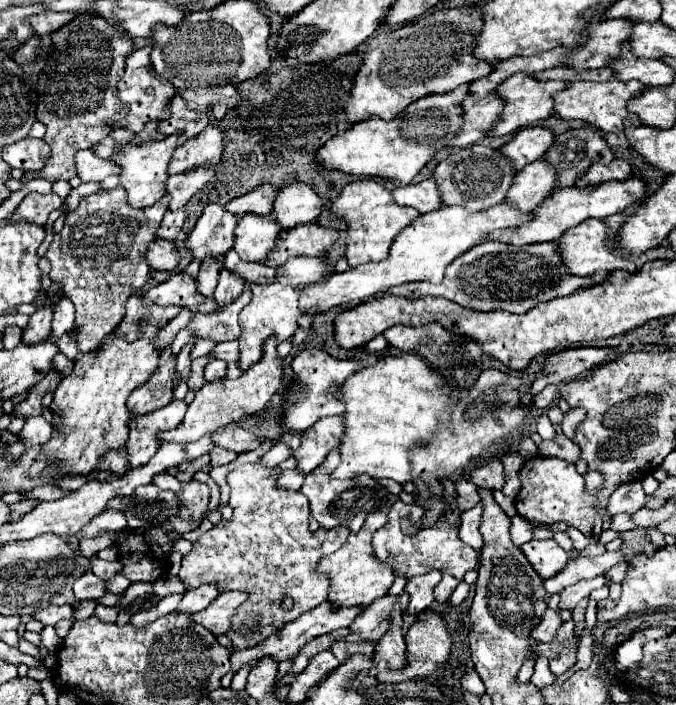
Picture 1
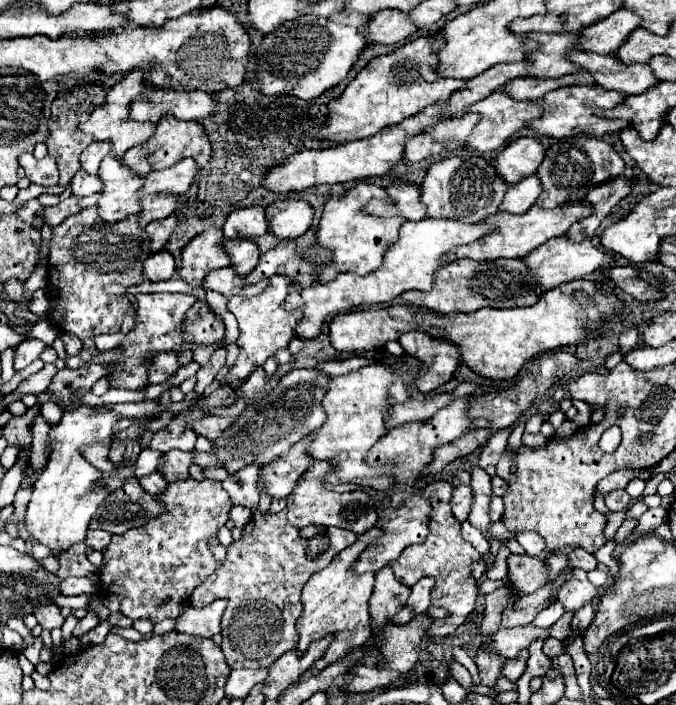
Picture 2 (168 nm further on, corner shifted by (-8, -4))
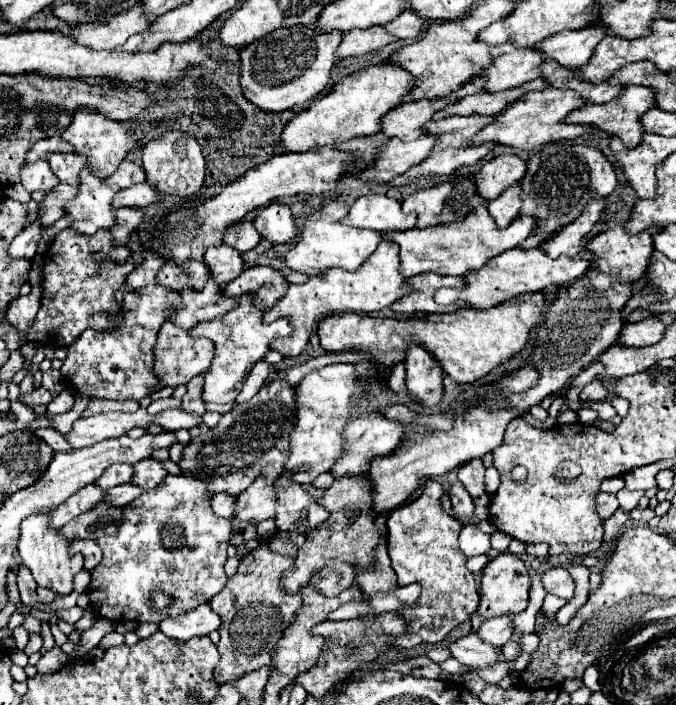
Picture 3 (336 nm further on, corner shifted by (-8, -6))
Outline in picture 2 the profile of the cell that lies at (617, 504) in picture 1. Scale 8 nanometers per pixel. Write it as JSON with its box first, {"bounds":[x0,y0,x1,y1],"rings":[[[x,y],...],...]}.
{"bounds":[605,489,631,511],"rings":[[[621,489],[609,491],[605,495],[605,505],[607,505],[609,511],[625,511],[629,507],[629,501],[631,501],[631,497]]]}

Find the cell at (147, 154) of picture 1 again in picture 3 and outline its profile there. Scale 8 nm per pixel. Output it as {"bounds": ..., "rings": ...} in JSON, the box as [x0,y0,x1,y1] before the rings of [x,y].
{"bounds":[67,167,121,235],"rings":[[[89,167],[81,171],[79,187],[81,195],[77,195],[77,203],[67,207],[67,215],[73,219],[71,227],[85,235],[113,227],[117,207],[113,207],[111,201],[121,189],[107,185],[107,181],[97,177]]]}

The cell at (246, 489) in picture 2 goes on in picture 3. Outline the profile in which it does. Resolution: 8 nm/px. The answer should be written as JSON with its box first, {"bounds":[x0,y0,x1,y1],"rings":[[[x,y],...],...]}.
{"bounds":[213,493,237,519],"rings":[[[227,493],[215,495],[213,497],[213,511],[217,511],[217,515],[221,515],[221,517],[233,519],[237,513],[237,497],[231,497]]]}

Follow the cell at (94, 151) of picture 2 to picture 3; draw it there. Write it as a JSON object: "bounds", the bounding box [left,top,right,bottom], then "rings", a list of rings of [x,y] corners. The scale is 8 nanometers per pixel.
{"bounds":[47,153,87,185],"rings":[[[49,153],[47,161],[53,169],[53,173],[59,177],[63,183],[79,185],[79,173],[87,165],[85,155],[79,153]]]}

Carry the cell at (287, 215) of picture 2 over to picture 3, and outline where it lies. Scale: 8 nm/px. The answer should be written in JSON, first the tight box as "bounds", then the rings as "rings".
{"bounds":[255,203,297,243],"rings":[[[271,203],[255,219],[259,235],[271,243],[289,243],[297,235],[295,217],[287,205]]]}

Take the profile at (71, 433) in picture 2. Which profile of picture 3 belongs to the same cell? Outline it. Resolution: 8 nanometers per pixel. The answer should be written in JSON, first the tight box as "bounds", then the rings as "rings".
{"bounds":[19,511,83,595],"rings":[[[53,511],[45,513],[33,513],[21,523],[21,535],[19,535],[19,553],[23,559],[23,565],[31,569],[37,585],[49,587],[61,595],[69,595],[73,589],[73,575],[83,569],[83,557],[71,555],[69,547],[75,537],[63,535],[61,529],[51,529],[51,515]]]}

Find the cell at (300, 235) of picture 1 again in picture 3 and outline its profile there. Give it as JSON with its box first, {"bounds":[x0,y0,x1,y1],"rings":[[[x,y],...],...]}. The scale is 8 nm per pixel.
{"bounds":[225,265,289,307],"rings":[[[255,265],[245,269],[233,283],[225,285],[225,295],[239,297],[247,291],[255,293],[259,307],[273,307],[289,289],[289,281],[279,269],[269,265]]]}

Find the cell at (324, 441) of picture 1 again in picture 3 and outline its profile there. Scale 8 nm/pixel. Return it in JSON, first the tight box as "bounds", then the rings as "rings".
{"bounds":[233,475,277,529],"rings":[[[259,475],[241,495],[237,497],[237,517],[233,519],[235,529],[245,529],[249,521],[261,523],[263,519],[275,517],[277,509],[277,487]]]}

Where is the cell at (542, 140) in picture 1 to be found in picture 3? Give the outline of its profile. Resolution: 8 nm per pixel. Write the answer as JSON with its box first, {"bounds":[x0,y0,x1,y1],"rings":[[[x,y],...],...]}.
{"bounds":[477,155,527,201],"rings":[[[499,155],[495,159],[491,159],[489,163],[483,165],[483,169],[477,173],[477,183],[481,183],[481,191],[485,191],[485,195],[489,195],[489,201],[499,197],[509,185],[519,183],[527,173],[527,163],[517,157],[517,155]]]}

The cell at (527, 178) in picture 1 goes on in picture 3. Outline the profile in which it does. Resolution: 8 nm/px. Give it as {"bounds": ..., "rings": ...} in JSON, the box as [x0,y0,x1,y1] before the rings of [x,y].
{"bounds":[487,185,523,227],"rings":[[[511,185],[497,199],[493,199],[487,209],[489,209],[489,213],[493,215],[493,219],[495,219],[495,223],[499,227],[507,227],[519,215],[521,205],[523,205],[521,187],[519,185]]]}

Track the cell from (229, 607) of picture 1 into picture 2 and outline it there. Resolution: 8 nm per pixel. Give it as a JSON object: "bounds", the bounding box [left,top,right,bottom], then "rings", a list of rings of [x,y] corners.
{"bounds":[175,599,225,637],"rings":[[[217,599],[207,607],[189,607],[175,623],[177,633],[187,635],[201,635],[201,637],[213,637],[221,631],[221,615],[225,611],[225,599]]]}

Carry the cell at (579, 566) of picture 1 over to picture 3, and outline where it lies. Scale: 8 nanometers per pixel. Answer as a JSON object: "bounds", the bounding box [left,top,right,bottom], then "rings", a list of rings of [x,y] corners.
{"bounds":[477,615,515,645],"rings":[[[501,615],[501,617],[487,619],[477,633],[479,633],[487,643],[505,645],[505,643],[509,641],[509,637],[513,635],[513,619],[515,619],[515,615]]]}

